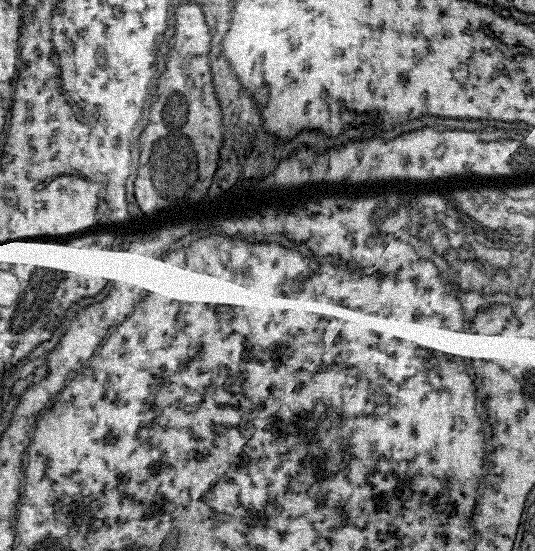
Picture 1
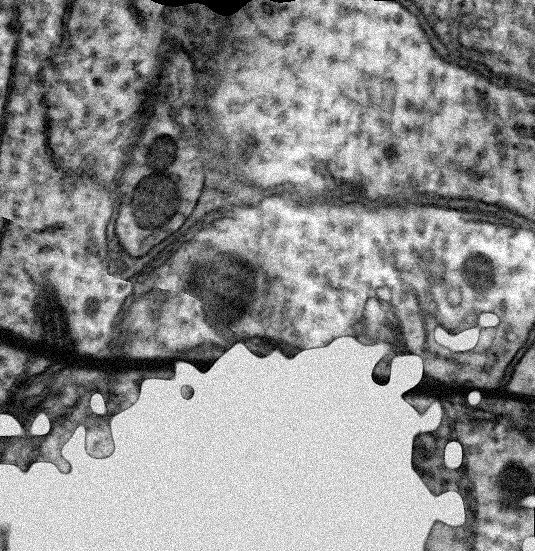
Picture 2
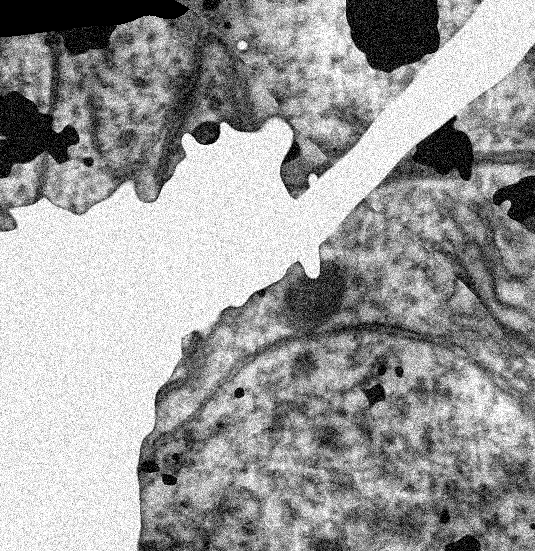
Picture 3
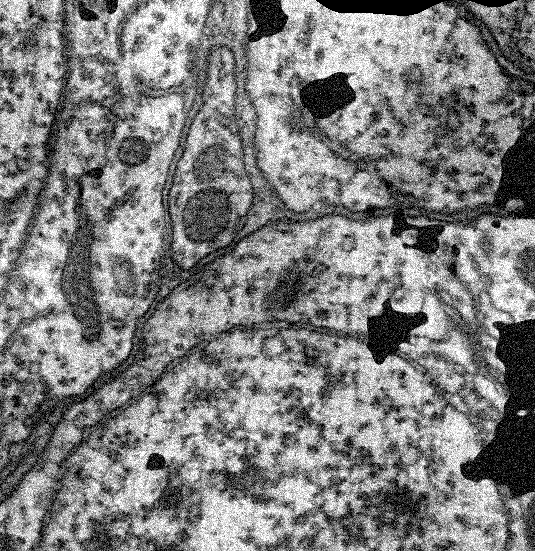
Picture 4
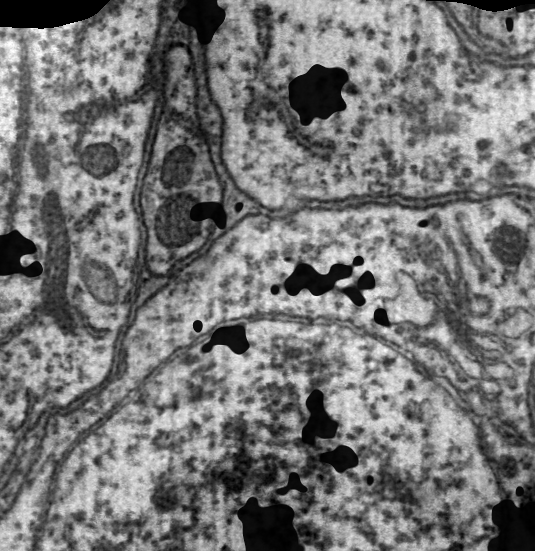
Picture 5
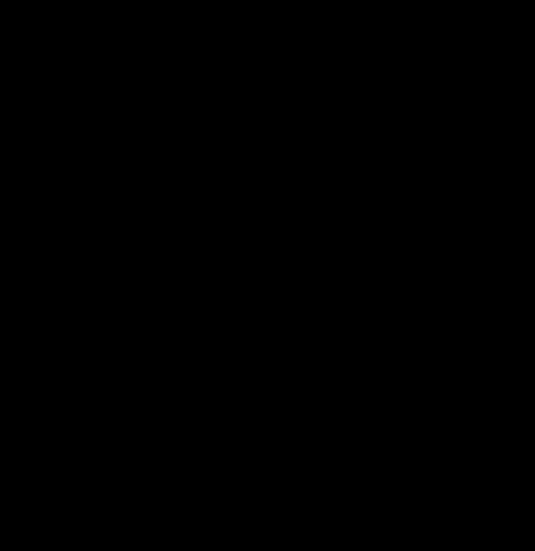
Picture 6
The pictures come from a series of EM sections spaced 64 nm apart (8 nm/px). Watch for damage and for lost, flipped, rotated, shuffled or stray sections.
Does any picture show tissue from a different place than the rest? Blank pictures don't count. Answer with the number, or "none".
none

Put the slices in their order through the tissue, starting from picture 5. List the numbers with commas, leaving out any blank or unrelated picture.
5, 4, 3, 2, 1

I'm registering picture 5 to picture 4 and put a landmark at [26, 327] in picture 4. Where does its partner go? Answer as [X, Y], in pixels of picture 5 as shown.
[8, 343]

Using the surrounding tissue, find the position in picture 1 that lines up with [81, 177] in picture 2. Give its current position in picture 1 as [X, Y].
[95, 127]

